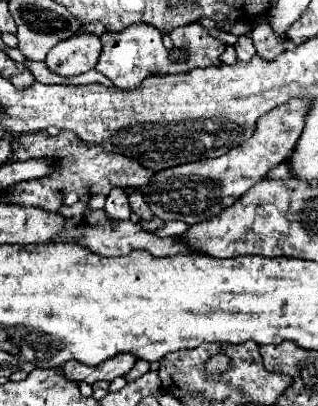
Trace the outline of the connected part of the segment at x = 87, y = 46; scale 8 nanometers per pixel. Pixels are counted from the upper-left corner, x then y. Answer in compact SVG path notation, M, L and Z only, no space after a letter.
M79 34L59 42L45 58L51 72L59 76L77 76L95 68L101 54L101 40L95 34Z

